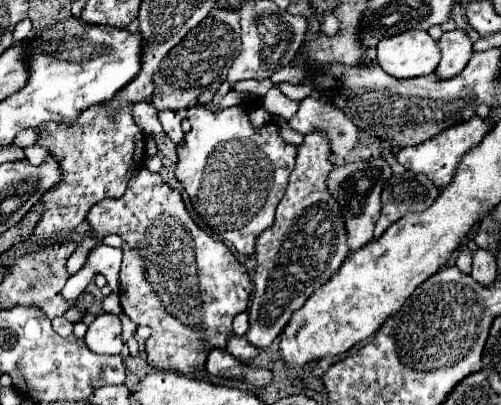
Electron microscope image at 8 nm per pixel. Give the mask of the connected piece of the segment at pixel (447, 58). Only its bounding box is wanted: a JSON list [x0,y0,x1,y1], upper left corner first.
[435,31,473,81]

